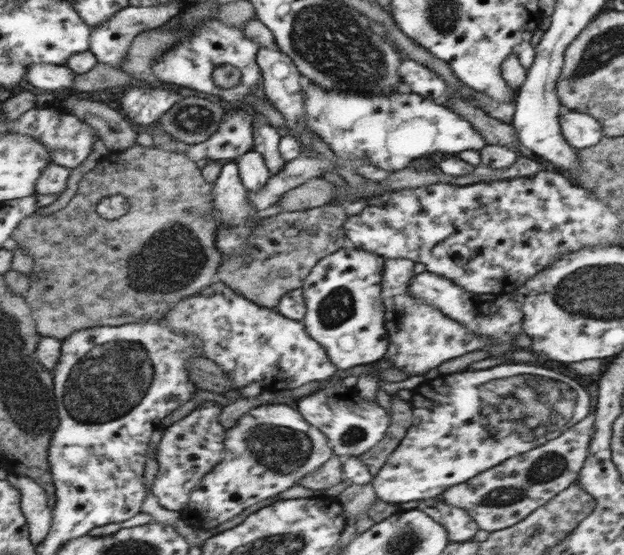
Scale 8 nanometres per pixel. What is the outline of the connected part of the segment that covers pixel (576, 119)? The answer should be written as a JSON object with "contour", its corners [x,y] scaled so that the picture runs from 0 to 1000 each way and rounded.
{"contour":[[[909,198],[897,205],[896,222],[904,250],[925,268],[958,259],[970,247],[965,222],[954,209]]]}

